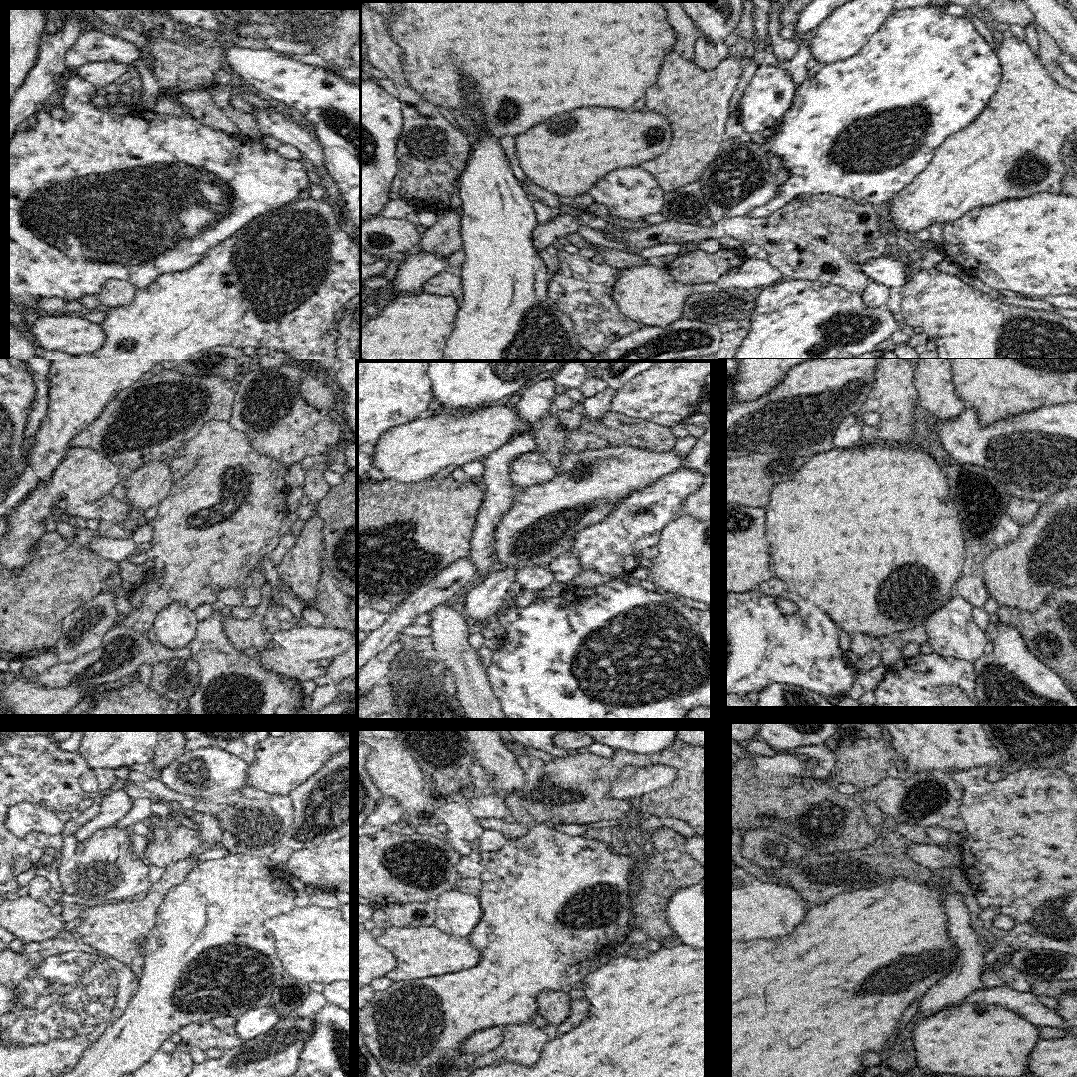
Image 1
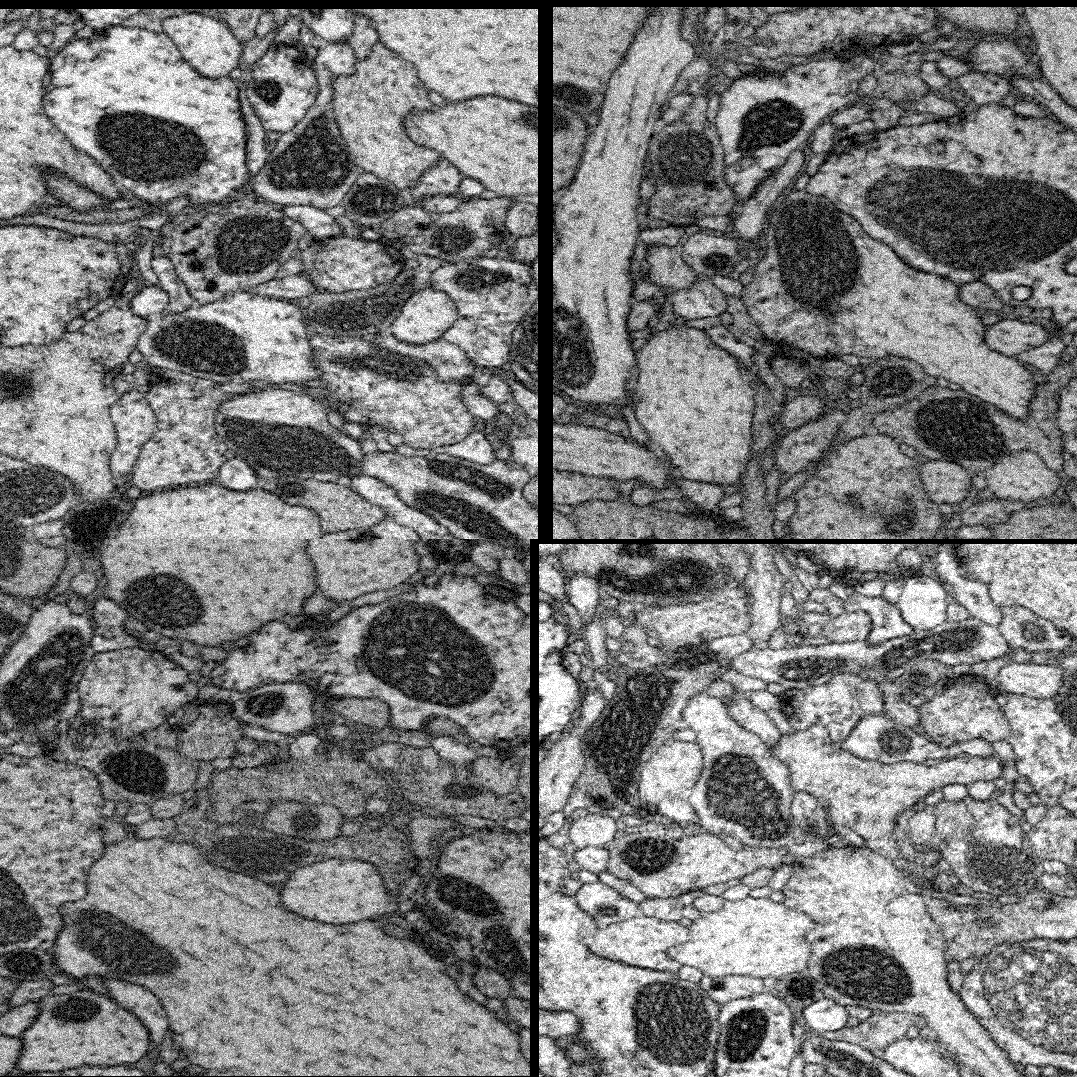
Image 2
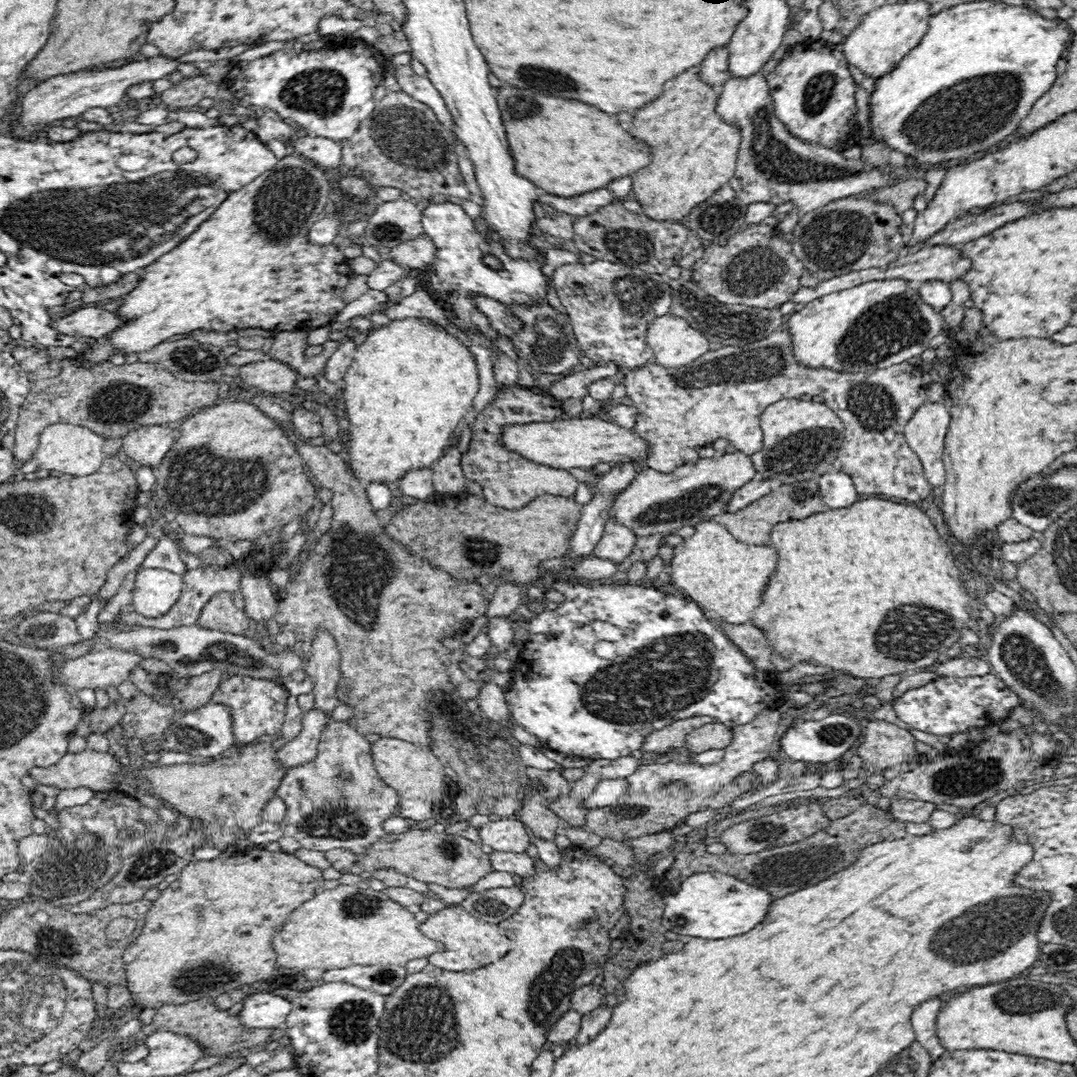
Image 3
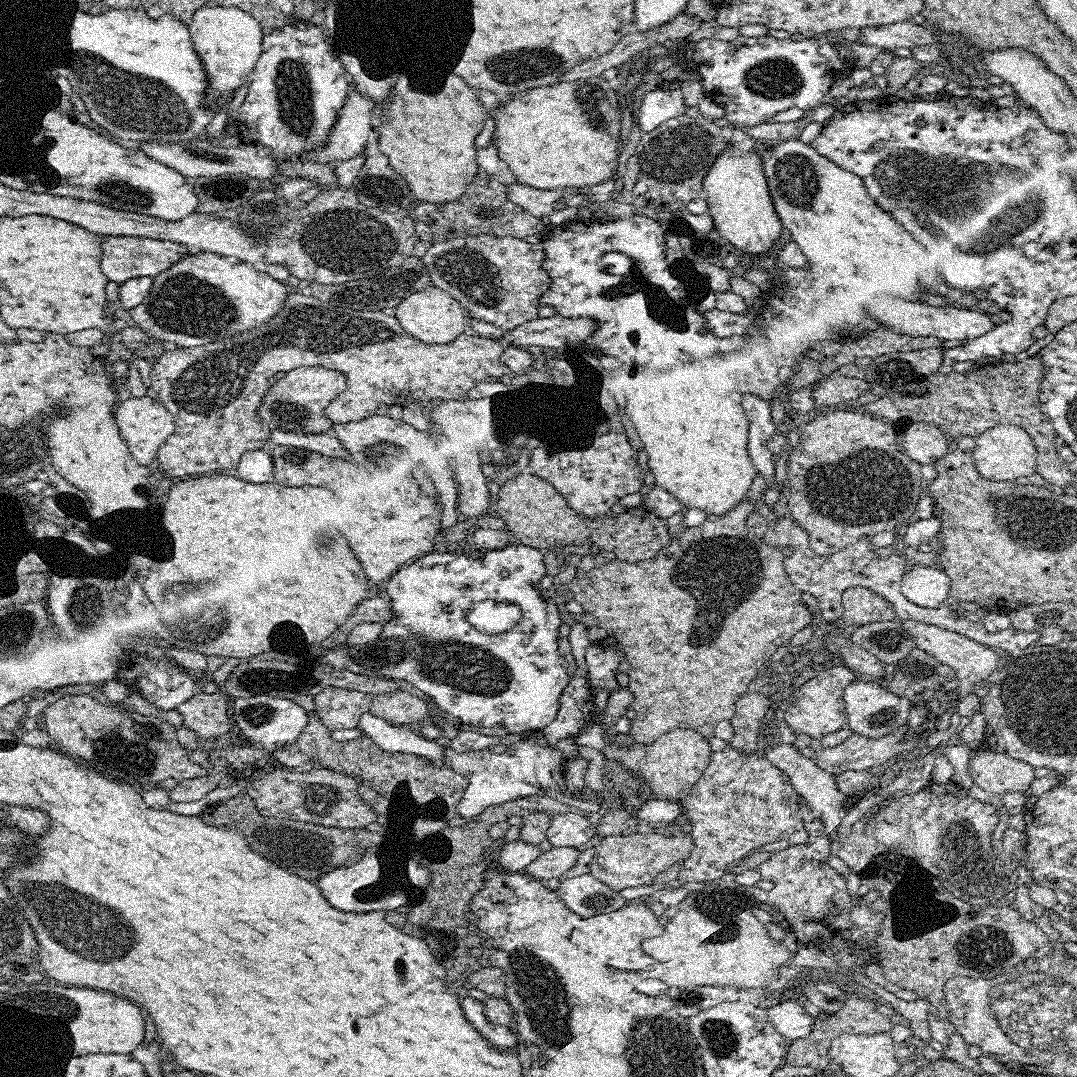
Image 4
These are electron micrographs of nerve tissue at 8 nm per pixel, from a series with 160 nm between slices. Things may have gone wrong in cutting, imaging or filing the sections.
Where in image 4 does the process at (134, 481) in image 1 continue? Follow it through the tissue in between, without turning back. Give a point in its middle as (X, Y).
(925, 445)

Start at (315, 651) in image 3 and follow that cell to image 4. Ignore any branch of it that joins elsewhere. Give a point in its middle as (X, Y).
(750, 710)

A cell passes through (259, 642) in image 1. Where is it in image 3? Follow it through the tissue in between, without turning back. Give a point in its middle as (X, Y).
(220, 613)

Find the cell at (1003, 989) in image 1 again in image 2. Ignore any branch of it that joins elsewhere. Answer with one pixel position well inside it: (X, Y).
(16, 1021)

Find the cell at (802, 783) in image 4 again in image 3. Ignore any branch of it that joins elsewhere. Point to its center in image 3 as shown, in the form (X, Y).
(303, 749)

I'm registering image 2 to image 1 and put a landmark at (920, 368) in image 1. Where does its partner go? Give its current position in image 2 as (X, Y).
(149, 409)

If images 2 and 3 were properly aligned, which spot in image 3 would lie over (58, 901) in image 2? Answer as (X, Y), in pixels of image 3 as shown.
(1022, 898)

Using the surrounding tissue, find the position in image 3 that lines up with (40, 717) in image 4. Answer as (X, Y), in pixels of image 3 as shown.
(1062, 738)

